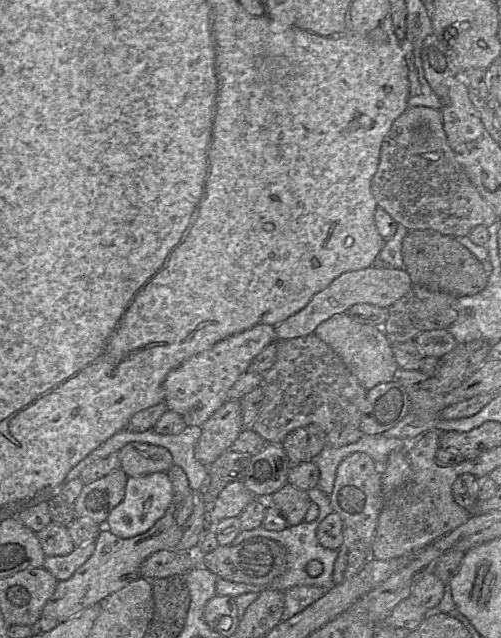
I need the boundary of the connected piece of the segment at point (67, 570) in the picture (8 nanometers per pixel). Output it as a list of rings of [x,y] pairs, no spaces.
[[[91,541],[65,556],[46,556],[43,568],[49,571],[58,581],[69,579],[93,554],[95,542]]]

